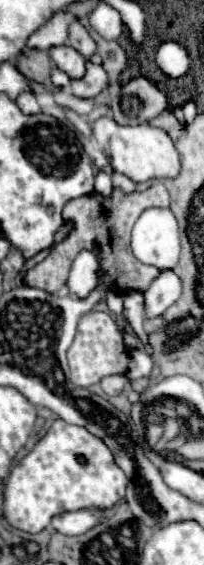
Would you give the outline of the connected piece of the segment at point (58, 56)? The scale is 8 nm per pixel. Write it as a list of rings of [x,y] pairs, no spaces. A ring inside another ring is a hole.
[[[61,45],[61,47],[51,47],[49,49],[49,57],[51,61],[65,71],[71,79],[79,79],[85,73],[85,57],[81,53],[77,53],[75,49],[71,49],[69,45]]]

